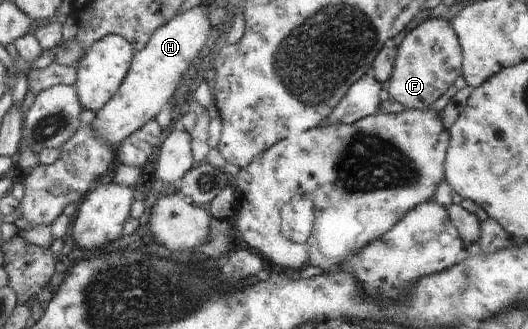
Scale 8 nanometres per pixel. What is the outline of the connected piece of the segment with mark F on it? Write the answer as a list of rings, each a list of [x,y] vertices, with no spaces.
[[[440,18],[429,19],[409,32],[396,47],[393,72],[386,84],[390,98],[406,109],[426,109],[455,84],[462,76],[463,50],[459,38],[449,22]]]

